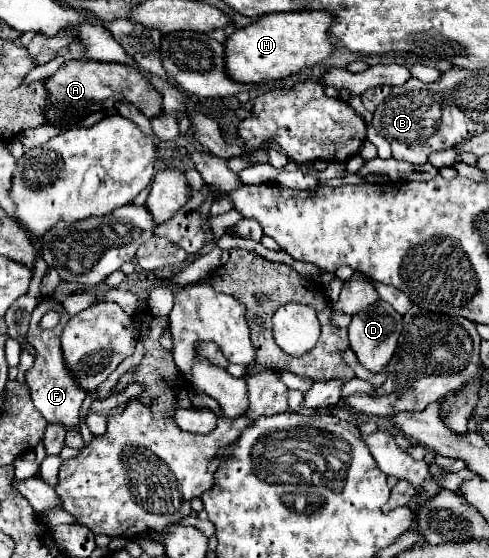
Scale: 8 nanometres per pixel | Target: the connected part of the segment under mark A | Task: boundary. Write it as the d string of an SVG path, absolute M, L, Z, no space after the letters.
M69 60L61 66L49 80L45 80L47 104L45 104L45 124L69 130L81 124L93 112L105 112L119 102L129 102L137 106L147 118L161 114L161 94L149 86L139 70L123 64L99 64L87 60Z

